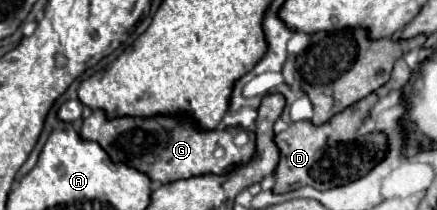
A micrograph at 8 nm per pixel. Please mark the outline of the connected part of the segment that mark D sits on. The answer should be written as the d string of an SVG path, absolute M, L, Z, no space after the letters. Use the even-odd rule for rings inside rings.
M375 93L357 101L353 107L337 113L323 125L313 125L311 121L297 121L275 135L275 145L279 149L279 165L275 169L273 193L287 193L299 185L311 185L315 189L331 189L337 185L347 185L375 167L385 155L385 137L369 133L357 141L357 129L369 115L371 107L379 101Z

